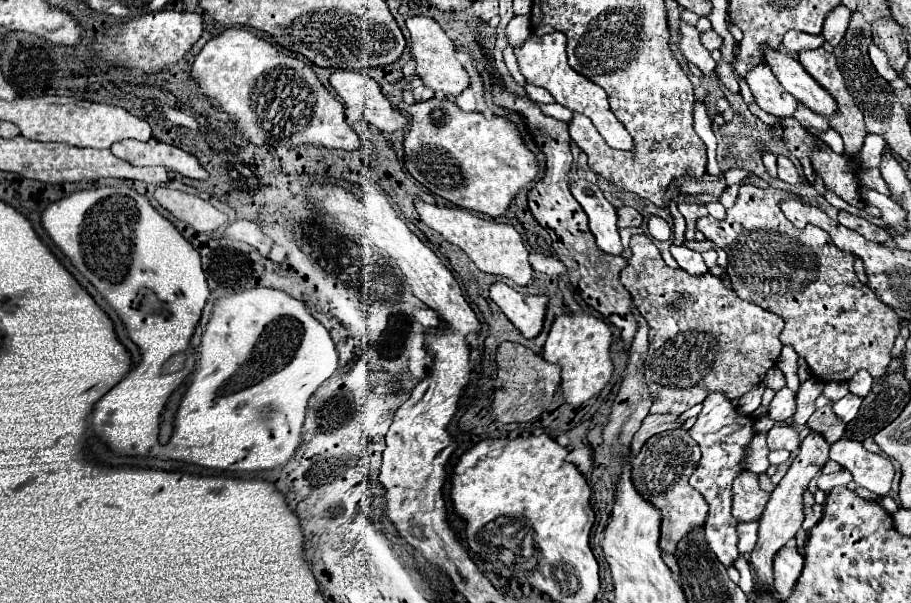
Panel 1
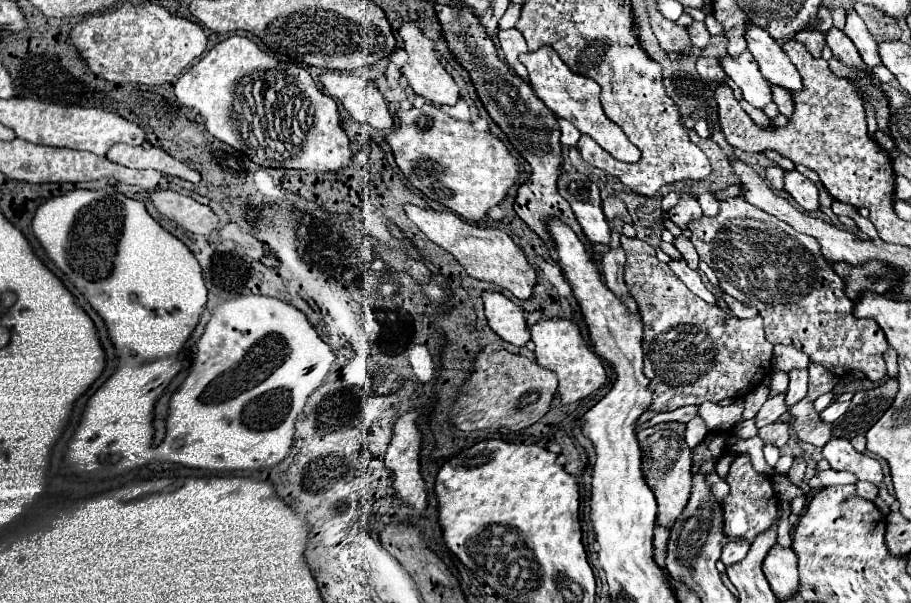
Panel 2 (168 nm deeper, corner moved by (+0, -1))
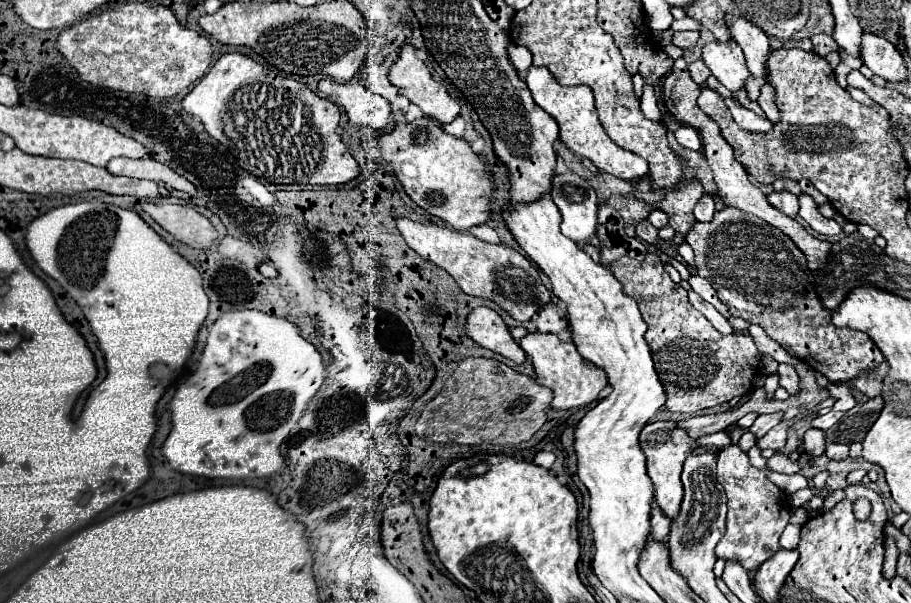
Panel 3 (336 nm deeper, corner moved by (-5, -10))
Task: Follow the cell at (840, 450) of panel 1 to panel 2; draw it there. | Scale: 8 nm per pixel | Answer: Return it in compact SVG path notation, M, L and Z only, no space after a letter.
M832 438L824 448L822 448L824 458L830 462L834 470L846 470L852 472L858 480L870 482L876 488L882 486L884 482L884 472L882 466L876 458L860 454L854 450L850 440L844 438Z

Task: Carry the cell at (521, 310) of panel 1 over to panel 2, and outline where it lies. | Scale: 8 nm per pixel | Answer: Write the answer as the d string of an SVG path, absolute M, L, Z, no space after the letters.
M484 292L482 300L490 328L506 342L514 346L526 346L526 342L530 340L526 310L522 306L516 306L500 292Z

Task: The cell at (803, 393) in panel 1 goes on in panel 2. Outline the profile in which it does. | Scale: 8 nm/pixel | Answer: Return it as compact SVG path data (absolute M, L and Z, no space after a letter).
M790 370L790 386L786 392L786 404L794 406L808 394L808 370Z

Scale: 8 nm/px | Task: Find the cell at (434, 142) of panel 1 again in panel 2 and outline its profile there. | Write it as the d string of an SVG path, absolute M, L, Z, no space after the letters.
M434 104L398 110L398 124L386 140L394 152L398 168L408 182L430 200L440 202L464 220L480 222L490 208L500 204L508 190L520 180L520 164L506 144L492 132L474 130L472 122L456 120Z

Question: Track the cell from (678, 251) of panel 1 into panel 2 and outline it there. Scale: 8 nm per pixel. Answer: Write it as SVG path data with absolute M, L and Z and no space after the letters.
M680 258L680 260L670 260L668 266L670 266L670 270L672 270L696 296L700 296L702 300L706 300L706 302L710 302L710 304L716 302L716 296L714 296L710 290L704 288L698 270L692 270L692 268L686 264L684 258Z

